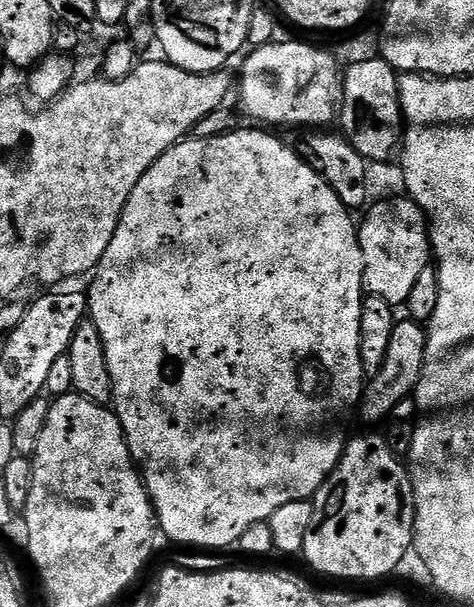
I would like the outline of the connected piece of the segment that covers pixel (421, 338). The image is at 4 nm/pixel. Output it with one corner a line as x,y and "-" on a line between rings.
411,318
397,319
394,334
390,334
390,347
386,350
386,362
382,370
365,383
364,395
360,397
358,416
368,424
387,421
390,410
398,402
409,399
415,393
420,376
424,373
424,351
428,345
428,334
421,321

